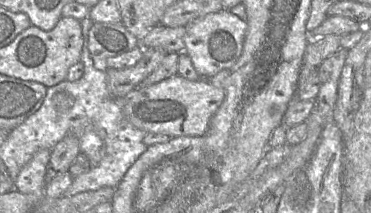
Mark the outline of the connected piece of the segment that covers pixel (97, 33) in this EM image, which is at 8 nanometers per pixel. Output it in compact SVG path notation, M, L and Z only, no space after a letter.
M94 22L88 33L88 50L94 67L106 71L107 60L136 48L139 39L132 35L122 23Z

